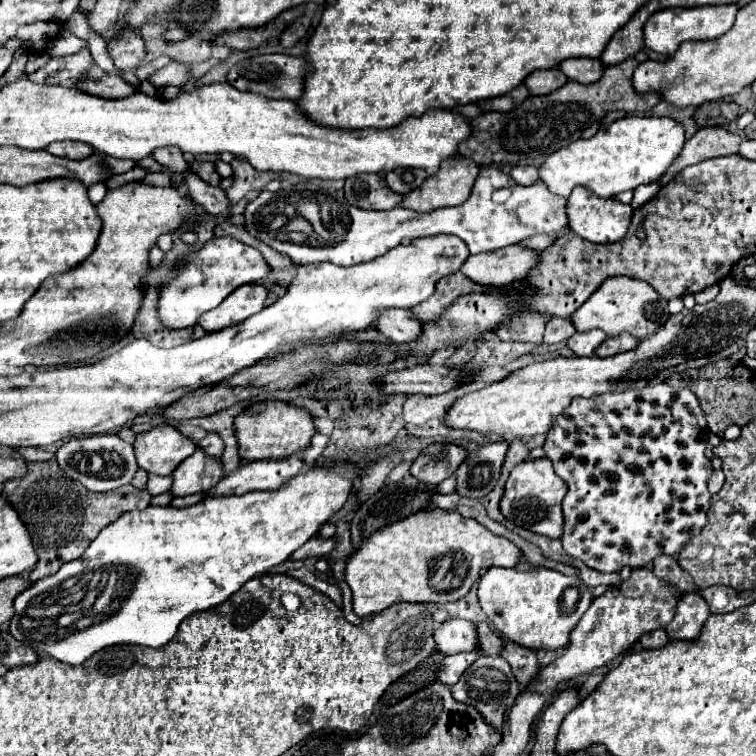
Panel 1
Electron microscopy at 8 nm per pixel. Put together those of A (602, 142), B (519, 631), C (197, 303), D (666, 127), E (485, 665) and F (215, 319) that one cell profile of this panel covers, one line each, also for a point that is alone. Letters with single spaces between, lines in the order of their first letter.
A D
B
C
E
F

